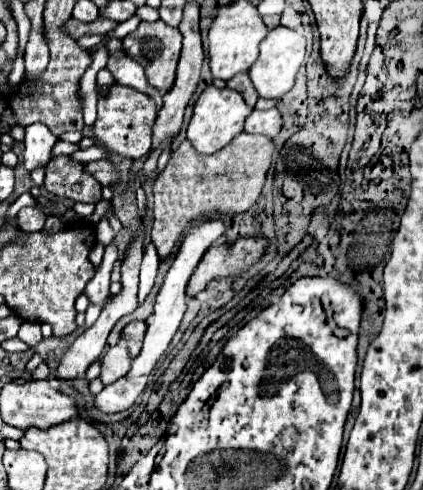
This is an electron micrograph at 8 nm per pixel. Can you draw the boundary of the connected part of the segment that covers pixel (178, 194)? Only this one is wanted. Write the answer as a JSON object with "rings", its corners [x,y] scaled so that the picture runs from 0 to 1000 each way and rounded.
{"rings":[[[570,271],[537,300],[504,316],[470,316],[442,284],[409,308],[395,341],[371,357],[362,378],[362,467],[357,488],[381,524],[395,524],[423,480],[461,447],[513,435],[574,435],[603,418],[626,378],[626,357],[641,341],[650,292],[626,276]]]}

